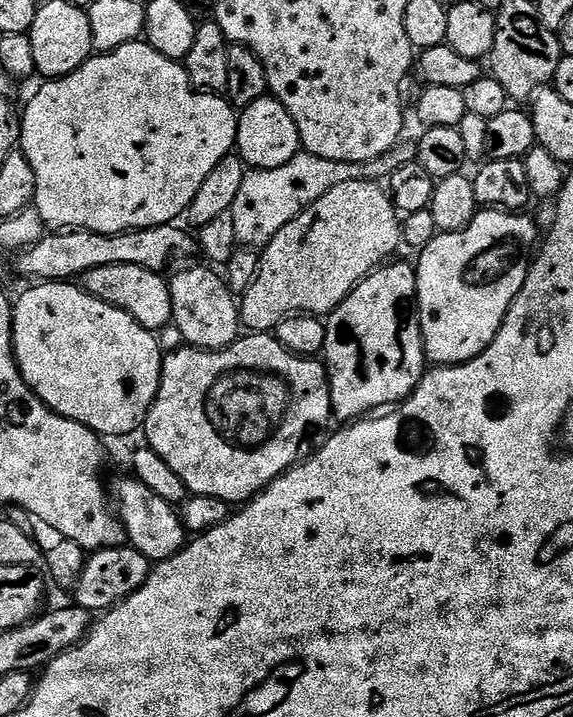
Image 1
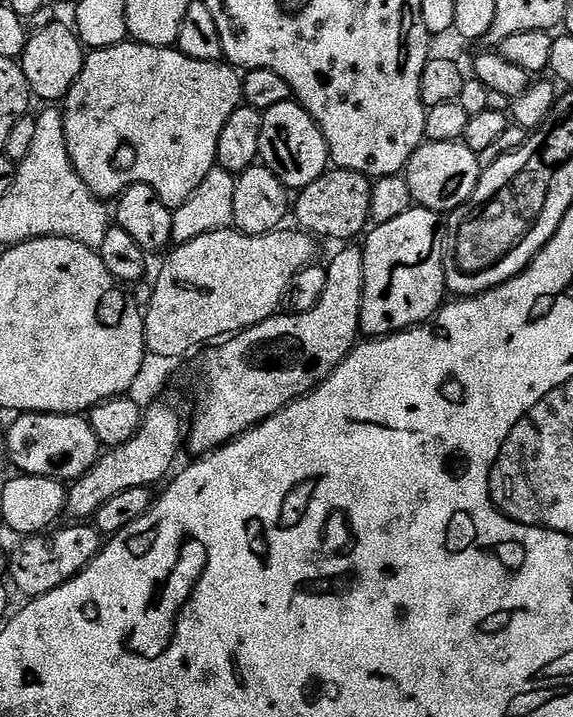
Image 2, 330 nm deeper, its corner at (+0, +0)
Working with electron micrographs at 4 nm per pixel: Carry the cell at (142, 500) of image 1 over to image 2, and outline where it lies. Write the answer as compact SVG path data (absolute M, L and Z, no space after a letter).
M25 412L17 415L12 425L6 428L8 433L8 459L17 473L25 476L54 478L61 482L71 482L82 478L89 468L95 466L102 455L102 446L92 429L91 419L70 412Z

